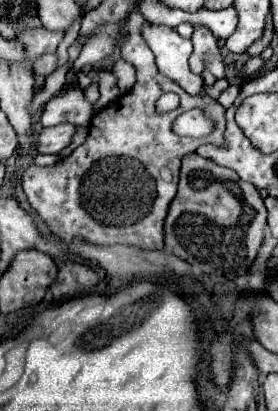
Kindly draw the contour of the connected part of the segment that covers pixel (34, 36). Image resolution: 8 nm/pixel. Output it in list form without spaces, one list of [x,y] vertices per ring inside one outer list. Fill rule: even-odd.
[[[36,29],[36,31],[26,31],[20,35],[16,41],[26,45],[26,57],[36,59],[44,53],[56,53],[60,41],[64,39],[64,33],[54,33],[48,29]]]

